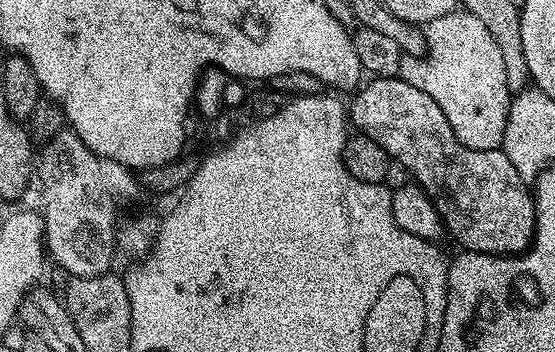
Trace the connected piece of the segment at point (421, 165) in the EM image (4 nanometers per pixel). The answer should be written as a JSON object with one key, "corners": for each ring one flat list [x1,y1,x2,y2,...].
{"corners":[[372,77,364,81,354,91,351,106,349,102,349,122,358,133,377,140,381,148,391,158,392,163,404,166,419,187,435,203,446,233,460,242,464,251,473,254,521,254,535,237,535,199,529,183,517,176,517,168,509,161,509,156,500,148,497,150,478,150,469,148,457,140,445,112,429,92,413,88,405,79]]}

